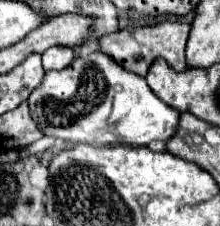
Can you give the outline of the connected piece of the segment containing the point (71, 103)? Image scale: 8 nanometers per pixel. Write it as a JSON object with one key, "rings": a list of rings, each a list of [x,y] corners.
{"rings":[[[102,51],[74,57],[74,63],[62,71],[46,71],[42,83],[30,93],[28,105],[44,135],[72,143],[148,145],[150,141],[170,139],[178,125],[178,111],[162,103],[142,75],[118,67]]]}

